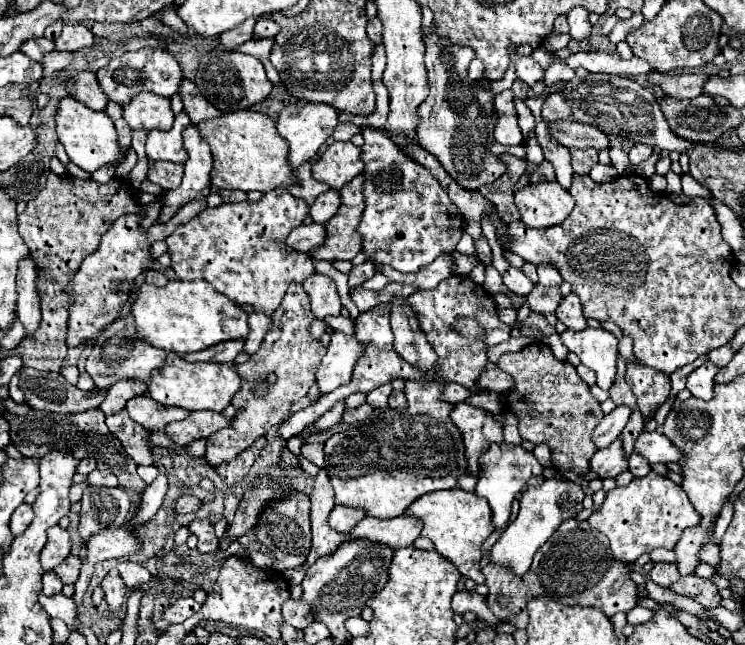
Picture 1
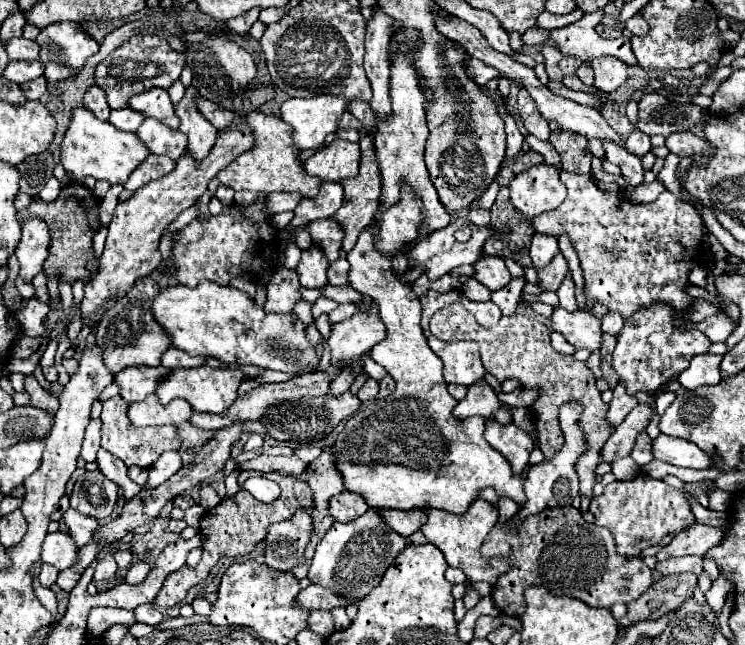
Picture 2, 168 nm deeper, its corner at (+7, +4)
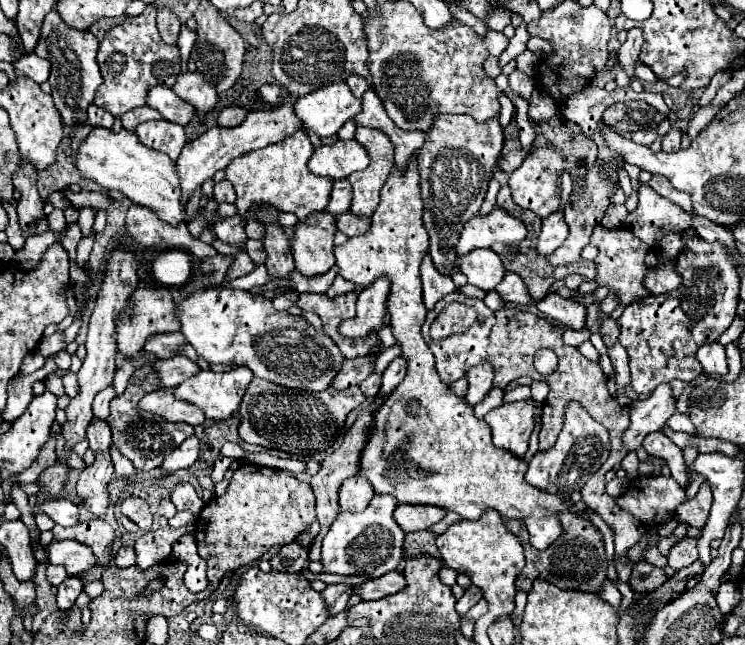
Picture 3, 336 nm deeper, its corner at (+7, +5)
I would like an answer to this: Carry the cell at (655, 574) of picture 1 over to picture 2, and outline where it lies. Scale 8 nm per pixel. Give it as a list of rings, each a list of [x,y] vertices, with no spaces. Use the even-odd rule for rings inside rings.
[[[675,557],[675,559],[665,559],[655,565],[655,569],[661,575],[679,575],[679,573],[693,573],[701,575],[703,573],[703,559],[701,557]]]

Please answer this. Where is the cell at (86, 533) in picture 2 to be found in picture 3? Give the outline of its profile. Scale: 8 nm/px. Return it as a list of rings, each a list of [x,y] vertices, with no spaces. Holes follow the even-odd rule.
[[[51,498],[41,504],[41,512],[47,514],[55,524],[61,526],[73,526],[79,522],[77,518],[77,506],[67,498]]]

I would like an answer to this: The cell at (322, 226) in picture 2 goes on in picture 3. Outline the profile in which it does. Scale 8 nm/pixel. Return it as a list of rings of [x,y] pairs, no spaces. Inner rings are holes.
[[[345,212],[337,218],[337,230],[345,232],[349,238],[351,236],[359,236],[365,234],[371,226],[371,218],[363,218],[363,216],[355,216],[351,212]]]

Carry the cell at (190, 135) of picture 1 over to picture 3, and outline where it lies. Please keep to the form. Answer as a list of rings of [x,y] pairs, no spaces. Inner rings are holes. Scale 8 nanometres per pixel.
[[[183,72],[179,74],[173,92],[179,98],[185,98],[185,102],[193,104],[197,114],[209,112],[217,102],[217,90],[209,86],[209,82],[199,72]]]

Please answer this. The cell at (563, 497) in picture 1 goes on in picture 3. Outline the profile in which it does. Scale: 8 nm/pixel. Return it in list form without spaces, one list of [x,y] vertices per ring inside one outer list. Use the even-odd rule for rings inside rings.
[[[571,402],[565,414],[565,426],[555,446],[549,450],[535,452],[535,456],[529,460],[525,480],[539,490],[559,494],[561,498],[567,500],[573,492],[579,492],[585,486],[585,482],[601,468],[601,464],[609,458],[609,452],[611,452],[609,432],[589,414],[585,414],[585,410],[577,406],[577,402]]]

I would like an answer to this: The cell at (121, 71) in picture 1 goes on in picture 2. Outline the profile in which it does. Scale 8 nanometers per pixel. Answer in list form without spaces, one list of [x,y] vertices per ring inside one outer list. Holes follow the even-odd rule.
[[[131,37],[121,47],[111,51],[111,55],[99,63],[95,71],[95,83],[107,93],[107,101],[111,109],[121,109],[133,95],[145,93],[153,87],[169,89],[181,75],[185,67],[183,53],[169,47],[167,39],[163,37]]]

